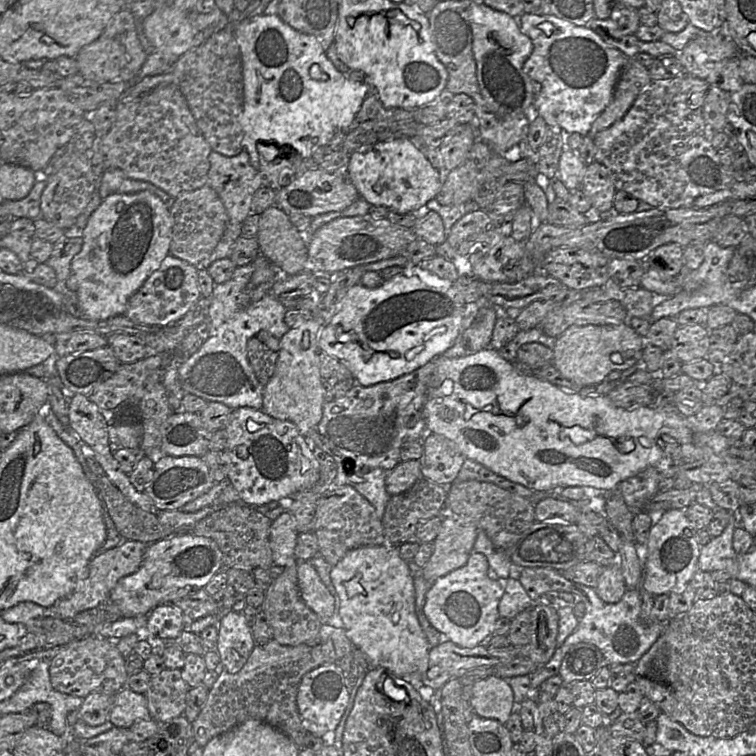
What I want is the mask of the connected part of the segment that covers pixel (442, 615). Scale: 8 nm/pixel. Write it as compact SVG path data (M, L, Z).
M472 551L464 566L431 583L425 597L424 615L434 629L456 645L474 647L486 643L499 619L498 605L504 594L504 581L506 579L499 579L491 572L488 560L483 554Z

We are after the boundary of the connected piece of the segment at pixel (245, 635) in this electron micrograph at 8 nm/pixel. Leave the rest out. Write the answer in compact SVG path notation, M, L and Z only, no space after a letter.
M231 610L221 617L215 646L220 658L219 670L237 673L245 665L256 645L250 624L243 612Z

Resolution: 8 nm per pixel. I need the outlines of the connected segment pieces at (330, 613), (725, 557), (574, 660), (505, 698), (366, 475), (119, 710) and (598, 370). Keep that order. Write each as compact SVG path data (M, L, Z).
M309 561L298 562L297 584L302 600L318 616L321 625L329 624L343 628L343 623L336 611L335 598L322 583Z
M732 512L731 520L723 533L701 547L697 569L703 572L724 571L732 576L738 569L737 554L733 550L732 540L738 525L738 512Z
M593 644L571 646L561 662L558 675L568 686L575 681L590 681L603 667L609 667L602 652Z
M496 675L474 683L470 703L474 714L502 724L516 711L511 686L507 680Z
M362 467L363 475L361 482L353 482L349 486L356 489L363 497L365 497L375 508L377 516L381 519L385 512L390 494L386 490L385 480L391 470L382 468Z
M128 687L114 696L109 720L114 726L129 729L136 720L150 720L145 694L136 693Z
M626 322L607 325L574 325L560 334L553 346L552 365L579 386L602 382L613 370L624 371L642 358L645 340Z

